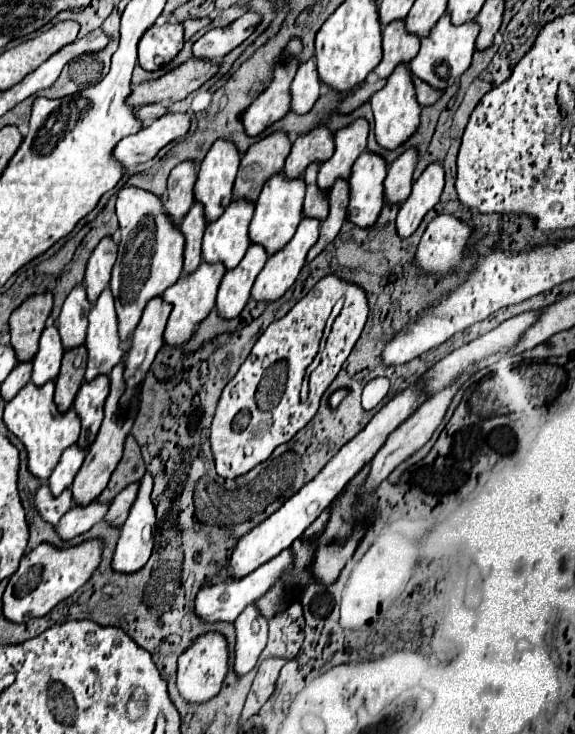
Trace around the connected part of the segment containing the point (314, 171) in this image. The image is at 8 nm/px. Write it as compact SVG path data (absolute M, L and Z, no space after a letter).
M310 165L304 173L306 197L304 197L302 215L310 219L318 219L322 223L328 213L328 195L320 193L320 189L316 187L316 175L318 175L318 165Z

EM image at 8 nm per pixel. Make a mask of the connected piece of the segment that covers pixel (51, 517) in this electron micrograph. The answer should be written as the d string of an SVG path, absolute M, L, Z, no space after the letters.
M42 483L38 487L38 491L34 493L34 507L46 523L56 525L60 521L60 517L72 507L70 489L66 493L62 493L62 497L50 497L50 489L46 489L46 483Z

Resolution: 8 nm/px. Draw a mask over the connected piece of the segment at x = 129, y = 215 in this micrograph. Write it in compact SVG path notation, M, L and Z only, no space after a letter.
M124 187L118 193L116 201L116 215L120 223L120 245L118 245L118 259L112 271L110 291L116 303L118 315L118 335L120 341L126 343L136 329L146 303L158 295L162 295L168 287L172 287L182 275L182 233L178 227L170 223L162 209L162 199L154 197L136 187Z

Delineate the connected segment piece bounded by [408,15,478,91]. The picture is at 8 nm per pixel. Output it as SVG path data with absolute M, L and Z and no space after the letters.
M444 15L442 21L438 21L438 25L434 27L434 33L430 33L430 37L426 37L426 43L422 43L418 57L414 57L414 61L410 61L408 67L418 79L428 83L430 87L444 91L470 67L476 37L478 37L478 23L470 21L470 25L456 27L450 25L450 17Z

